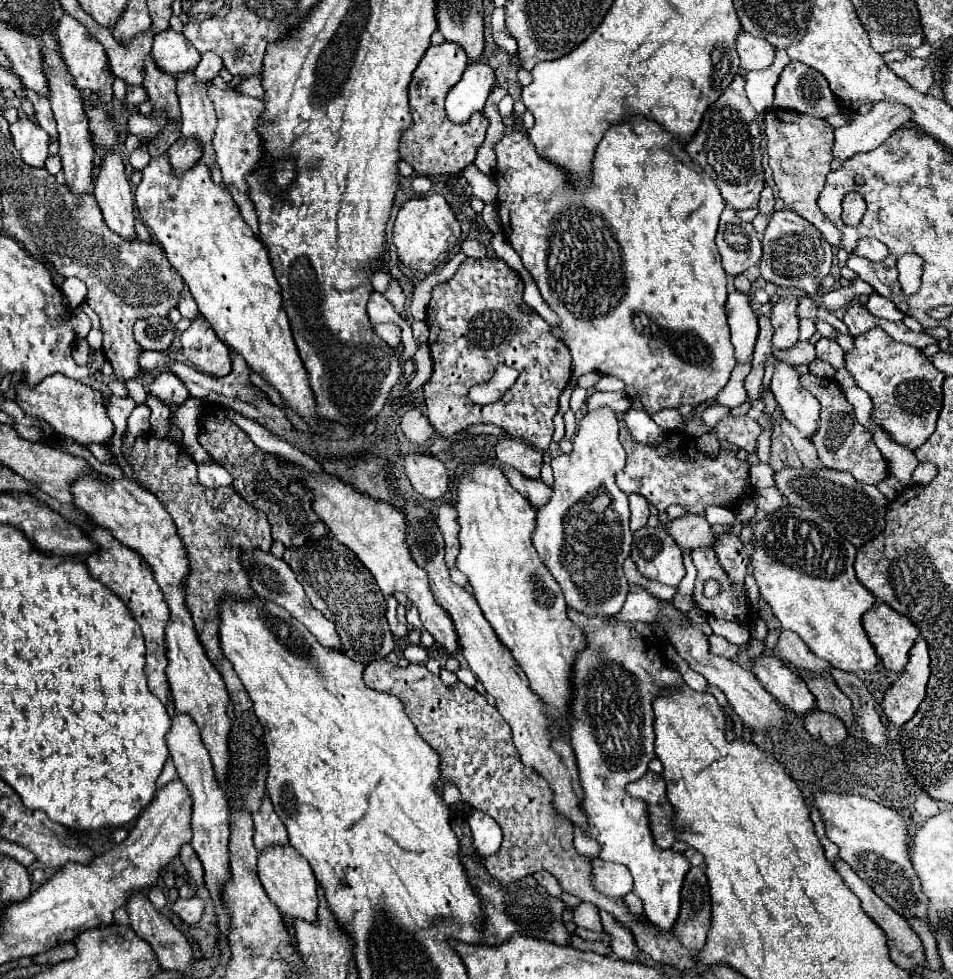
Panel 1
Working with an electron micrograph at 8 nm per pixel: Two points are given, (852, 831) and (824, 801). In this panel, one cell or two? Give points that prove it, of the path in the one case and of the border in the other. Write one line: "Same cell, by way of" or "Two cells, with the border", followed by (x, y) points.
Same cell, by way of (842, 815)

